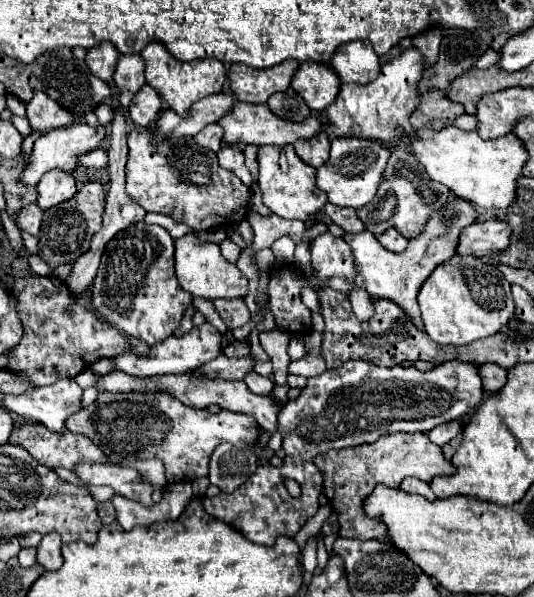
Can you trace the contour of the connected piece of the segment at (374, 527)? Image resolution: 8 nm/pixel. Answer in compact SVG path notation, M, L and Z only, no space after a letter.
M384 434L374 444L356 448L328 450L320 454L316 466L324 472L324 490L338 512L340 536L358 540L384 540L384 524L380 520L362 514L362 500L374 490L376 484L398 488L406 476L416 476L430 482L434 476L454 474L454 466L442 458L440 448L428 440L426 434Z

